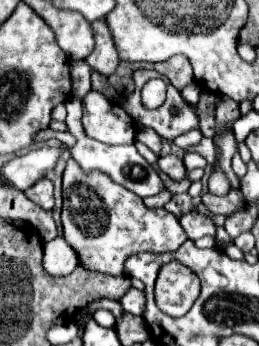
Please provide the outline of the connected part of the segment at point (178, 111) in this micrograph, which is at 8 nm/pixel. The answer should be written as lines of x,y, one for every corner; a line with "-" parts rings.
136,70
134,72
136,90
132,92
132,96
126,98
126,102
122,106
132,116
134,122
140,122
148,128
154,128
154,132
164,140
174,140
176,136
198,126
198,116
196,116
194,108
182,100
180,92
172,84
168,84
166,102
158,110
144,108
140,102
140,90
150,78
156,78
156,76
166,80
156,70

